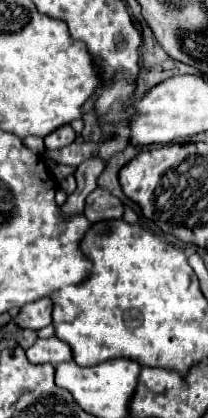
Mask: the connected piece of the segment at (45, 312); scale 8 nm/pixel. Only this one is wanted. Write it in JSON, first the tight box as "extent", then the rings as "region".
{"extent":[17,299,53,329],"region":[[[39,299],[35,303],[29,303],[27,307],[21,309],[21,315],[17,315],[17,325],[19,327],[27,327],[27,329],[43,329],[51,323],[51,313],[53,313],[53,301],[47,299]]]}

